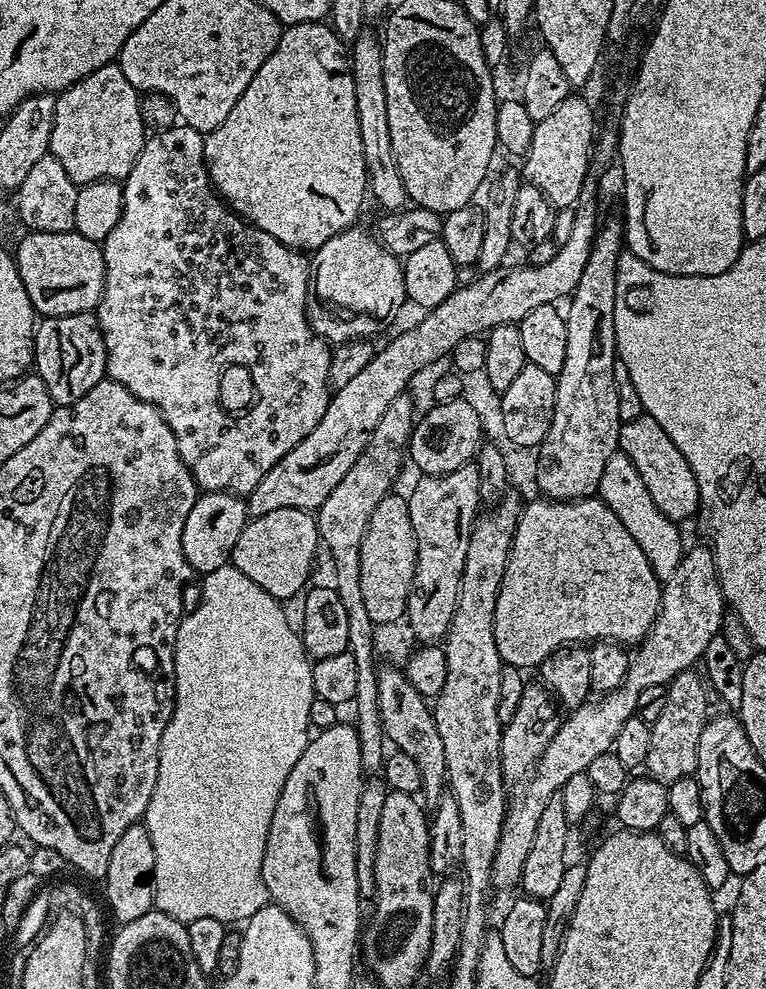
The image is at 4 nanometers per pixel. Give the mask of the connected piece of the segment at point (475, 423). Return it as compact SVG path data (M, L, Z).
M468 398L433 403L432 409L415 421L415 428L408 440L407 455L412 455L412 464L417 473L425 476L441 476L450 474L450 470L458 470L462 466L473 463L476 453L482 447L484 424L480 421L480 412L468 401Z

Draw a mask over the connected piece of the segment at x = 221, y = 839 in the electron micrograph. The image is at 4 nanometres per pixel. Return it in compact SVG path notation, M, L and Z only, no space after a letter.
M231 562L218 566L218 570L203 577L204 585L200 588L200 601L196 609L189 611L178 626L174 642L174 678L176 679L176 699L172 706L172 717L162 730L162 742L158 750L158 778L154 782L154 794L142 817L144 829L154 842L154 870L152 871L152 902L155 911L166 914L187 926L198 918L218 918L225 926L236 926L247 922L251 916L258 914L269 904L270 897L266 882L262 878L262 858L266 854L266 838L270 834L270 818L274 818L274 806L278 806L278 794L290 778L290 770L302 758L310 739L310 706L316 699L314 678L312 677L313 661L304 649L300 633L288 621L284 613L285 605L276 600L262 586L254 586L242 570L235 568Z

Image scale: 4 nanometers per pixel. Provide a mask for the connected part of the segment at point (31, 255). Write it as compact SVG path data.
M74 230L62 234L25 231L23 235L20 245L14 248L14 259L22 286L26 286L26 294L30 294L37 313L41 317L65 316L95 310L106 278L103 247Z

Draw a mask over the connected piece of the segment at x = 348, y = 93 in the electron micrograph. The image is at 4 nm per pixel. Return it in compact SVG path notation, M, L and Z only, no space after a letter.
M317 22L317 23L315 23L315 24L290 24L290 25L287 25L287 27L285 27L285 28L284 28L284 29L283 29L283 31L281 31L281 33L280 33L280 41L279 41L279 42L278 42L278 46L277 46L277 47L276 47L276 51L274 51L274 52L272 52L272 53L271 53L271 54L270 54L270 58L266 58L266 62L262 62L262 66L261 66L261 67L260 67L260 69L259 69L259 70L258 70L258 74L254 74L254 78L253 78L253 79L252 79L252 81L251 81L251 82L250 82L250 86L246 86L246 90L242 90L242 98L238 98L238 102L234 102L234 110L230 110L230 114L226 114L226 122L222 122L222 126L218 126L218 127L217 127L217 128L216 128L216 129L215 129L215 130L214 130L214 131L213 131L213 132L209 132L209 133L207 133L207 135L205 135L205 138L204 138L204 164L205 164L205 166L206 166L206 167L207 167L207 168L208 168L208 176L209 176L209 177L210 177L210 178L211 178L211 180L212 180L212 186L213 186L213 188L215 188L215 189L216 189L216 191L217 191L217 193L219 193L219 195L220 195L220 196L221 196L221 197L223 197L223 199L224 199L224 200L225 200L225 201L226 201L226 203L227 203L227 205L228 205L228 207L229 207L229 208L231 208L231 209L232 209L232 211L233 211L233 212L235 212L235 213L236 213L236 215L237 215L237 216L239 216L239 217L241 217L241 218L243 218L243 219L245 219L245 220L247 220L247 221L248 221L248 223L250 223L250 224L252 224L252 225L253 225L253 226L255 226L255 228L257 228L257 229L258 229L258 230L266 230L266 234L270 234L270 235L271 235L271 236L273 236L273 237L274 237L274 238L278 238L278 242L282 242L282 243L283 243L283 244L285 244L285 245L286 245L286 246L290 246L290 247L291 247L291 248L295 248L295 249L297 249L297 250L315 250L315 249L318 249L318 248L321 248L321 246L323 246L323 245L324 245L324 244L325 244L325 242L327 242L327 240L329 240L329 239L330 239L330 238L334 238L334 237L335 237L335 236L337 236L337 234L339 234L339 233L340 233L340 232L345 232L345 230L347 230L347 228L351 228L351 227L353 227L353 225L355 225L355 224L356 224L356 223L357 223L357 221L359 221L359 220L356 220L356 219L358 219L358 218L359 218L359 216L360 216L360 207L362 207L362 206L363 206L363 204L364 204L364 196L365 196L365 200L366 200L366 193L367 193L367 192L368 192L368 171L367 171L367 170L366 170L366 158L365 158L365 157L364 157L364 155L363 155L363 154L362 154L362 134L361 134L361 133L360 133L360 131L359 131L359 130L358 130L358 106L357 106L357 105L356 105L356 103L355 103L355 102L354 102L354 78L353 78L353 77L352 77L352 69L351 69L351 67L350 67L350 56L349 56L349 53L348 53L348 52L347 52L347 51L346 51L346 45L344 45L344 44L343 44L343 43L342 43L342 41L340 41L340 39L339 39L339 38L338 38L338 34L337 34L337 33L336 33L336 32L334 32L334 31L332 31L332 29L331 29L331 27L329 27L329 25L328 25L328 24L327 24L327 23L324 23L324 22Z

